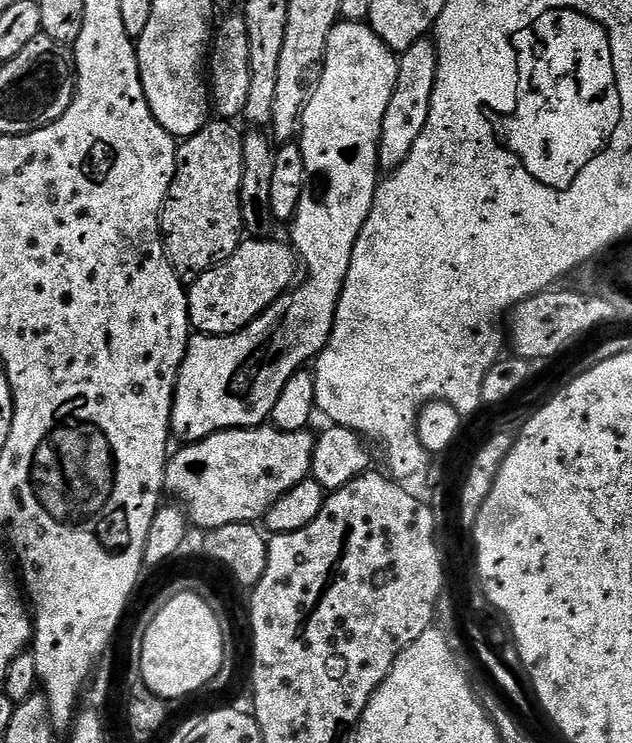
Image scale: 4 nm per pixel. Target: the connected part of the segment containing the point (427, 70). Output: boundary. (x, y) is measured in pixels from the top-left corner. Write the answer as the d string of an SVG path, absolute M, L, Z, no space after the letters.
M431 39L419 40L399 57L396 66L396 85L390 94L386 114L380 127L378 164L381 169L391 170L406 162L406 154L414 146L418 134L424 129L428 106L436 81L436 48Z

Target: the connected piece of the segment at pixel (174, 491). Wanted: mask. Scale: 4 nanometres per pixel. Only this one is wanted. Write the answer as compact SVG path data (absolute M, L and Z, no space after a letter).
M261 426L258 428L232 428L229 432L216 432L213 436L207 436L204 440L198 440L184 446L180 453L173 455L164 466L164 492L167 495L177 496L179 503L186 509L187 515L190 517L191 523L196 524L203 530L211 530L213 528L221 528L227 524L251 524L260 522L267 517L269 510L274 506L274 502L278 502L294 487L300 484L309 475L312 467L312 444L308 440L309 433L303 432L281 432L272 426Z

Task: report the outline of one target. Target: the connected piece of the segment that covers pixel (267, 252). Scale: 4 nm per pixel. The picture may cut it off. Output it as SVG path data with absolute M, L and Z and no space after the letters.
M248 238L236 249L235 254L220 264L215 264L207 272L199 273L187 289L188 322L197 333L206 336L233 336L240 332L250 321L256 320L280 296L289 291L292 275L298 269L298 260L287 243L276 244L275 239Z

